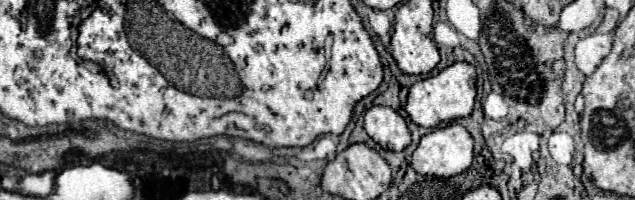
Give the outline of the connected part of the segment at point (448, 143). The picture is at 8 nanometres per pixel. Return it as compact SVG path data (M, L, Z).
M456 122L436 128L420 138L412 154L412 168L422 176L456 176L470 168L472 144L470 132Z

